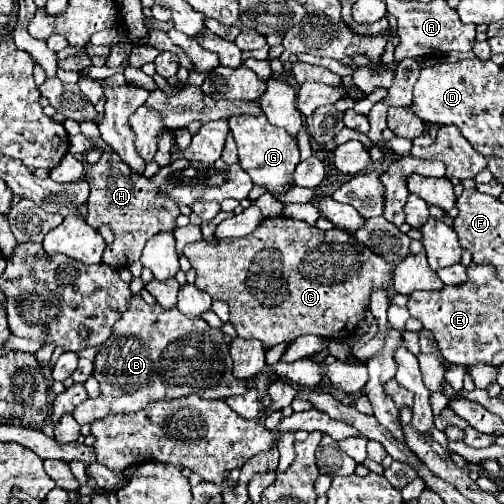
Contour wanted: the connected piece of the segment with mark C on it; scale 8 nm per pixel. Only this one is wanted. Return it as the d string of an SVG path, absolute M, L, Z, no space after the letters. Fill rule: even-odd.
M285 216L265 218L243 238L221 238L217 244L207 240L187 244L183 254L197 270L197 288L207 292L213 300L225 300L229 304L231 324L237 336L261 340L265 352L281 342L293 342L303 334L315 334L327 340L353 336L359 320L369 310L371 290L387 290L391 282L391 266L345 230L331 228L323 232L307 222Z

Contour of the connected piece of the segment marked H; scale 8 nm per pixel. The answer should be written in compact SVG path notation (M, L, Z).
M103 152L99 162L87 168L85 180L91 186L89 214L85 218L87 224L93 226L95 230L101 224L107 224L115 234L115 242L107 246L103 252L105 264L111 264L113 268L129 266L131 262L139 260L143 246L151 236L165 230L173 232L177 228L175 226L175 218L179 216L177 204L173 200L167 200L167 196L157 194L157 188L153 188L151 180L133 174L131 168L113 152Z

